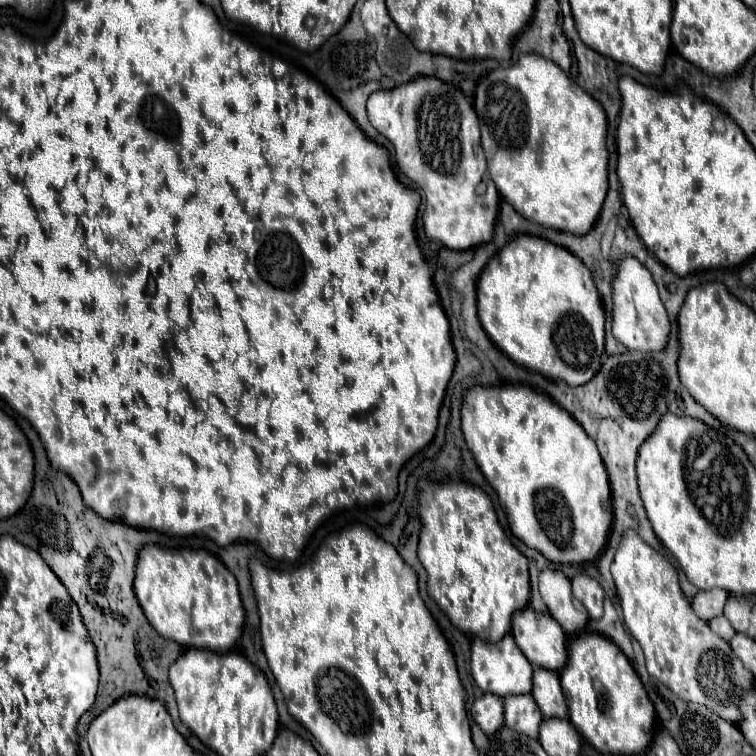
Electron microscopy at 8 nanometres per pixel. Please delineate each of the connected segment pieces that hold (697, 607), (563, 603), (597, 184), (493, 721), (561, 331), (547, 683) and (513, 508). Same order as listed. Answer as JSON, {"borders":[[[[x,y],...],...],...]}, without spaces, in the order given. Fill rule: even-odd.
{"borders":[[[[708,589],[708,591],[698,591],[698,595],[692,599],[692,609],[696,615],[704,621],[710,621],[712,617],[722,615],[724,603],[728,599],[728,593],[724,589]]],[[[544,569],[540,573],[540,595],[556,621],[568,635],[574,635],[586,627],[588,611],[572,595],[570,579],[562,571]]],[[[524,53],[516,65],[496,69],[478,81],[474,109],[480,121],[488,173],[502,199],[506,199],[522,217],[544,227],[568,233],[588,233],[600,215],[608,191],[606,115],[598,101],[576,85],[554,61],[536,53]]],[[[492,693],[482,695],[480,699],[474,701],[474,705],[470,707],[470,715],[472,719],[480,725],[480,729],[486,735],[494,735],[504,723],[504,715],[502,715],[504,707],[502,707],[502,697],[492,697]]],[[[534,235],[512,237],[498,251],[498,261],[490,259],[476,279],[476,299],[478,319],[484,331],[494,345],[518,365],[554,381],[562,379],[574,387],[588,383],[600,369],[604,355],[604,311],[600,295],[586,265],[568,253],[568,249]]],[[[534,669],[534,679],[532,679],[532,697],[536,699],[540,711],[544,717],[564,717],[568,715],[564,693],[560,689],[560,679],[556,673],[548,669]]],[[[522,383],[466,389],[460,415],[466,445],[496,489],[512,533],[550,561],[594,561],[612,525],[610,485],[594,441],[572,415]]]]}

